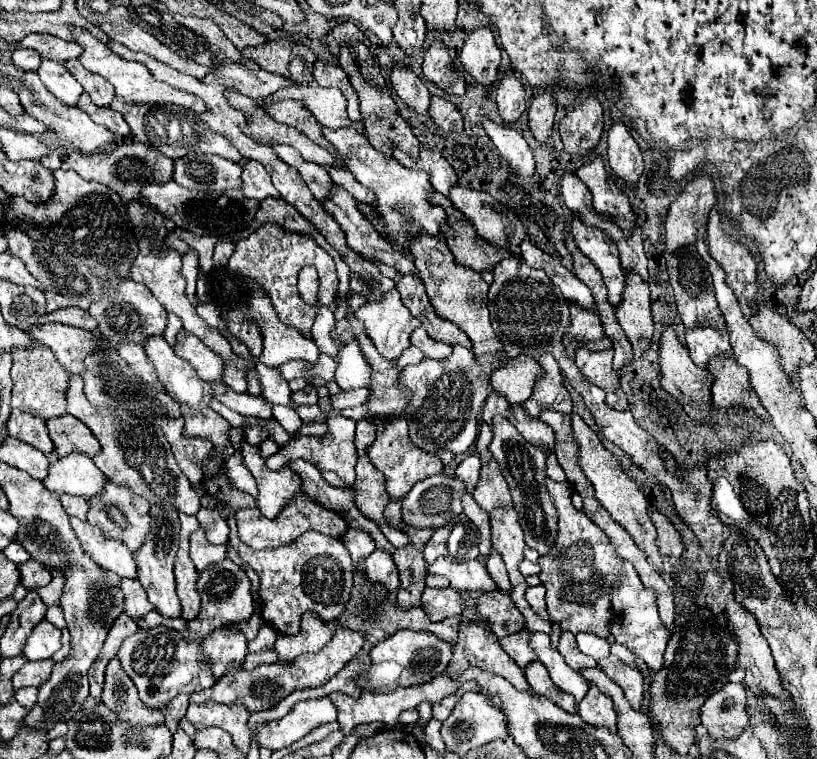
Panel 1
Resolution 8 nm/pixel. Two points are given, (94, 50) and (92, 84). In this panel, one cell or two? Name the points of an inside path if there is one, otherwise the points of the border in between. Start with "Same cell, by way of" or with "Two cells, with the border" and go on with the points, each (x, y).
Two cells, with the border (79, 59), (79, 62), (87, 70), (106, 78), (114, 86), (115, 95)

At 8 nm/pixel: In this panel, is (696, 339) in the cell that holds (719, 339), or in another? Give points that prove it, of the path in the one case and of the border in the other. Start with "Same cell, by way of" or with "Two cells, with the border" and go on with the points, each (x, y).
Same cell, by way of (707, 339)

